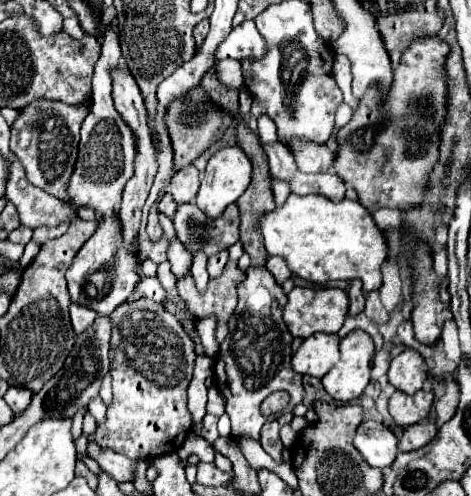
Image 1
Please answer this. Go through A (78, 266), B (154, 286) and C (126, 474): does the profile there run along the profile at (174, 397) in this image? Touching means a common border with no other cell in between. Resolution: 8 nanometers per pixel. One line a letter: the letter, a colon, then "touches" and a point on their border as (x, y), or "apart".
A: touches (119, 305)
B: touches (153, 299)
C: touches (113, 451)

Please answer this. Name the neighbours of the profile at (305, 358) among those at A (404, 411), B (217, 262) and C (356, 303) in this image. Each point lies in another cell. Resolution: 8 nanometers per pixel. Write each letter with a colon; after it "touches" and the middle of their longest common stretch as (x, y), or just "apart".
A: apart
B: apart
C: apart

